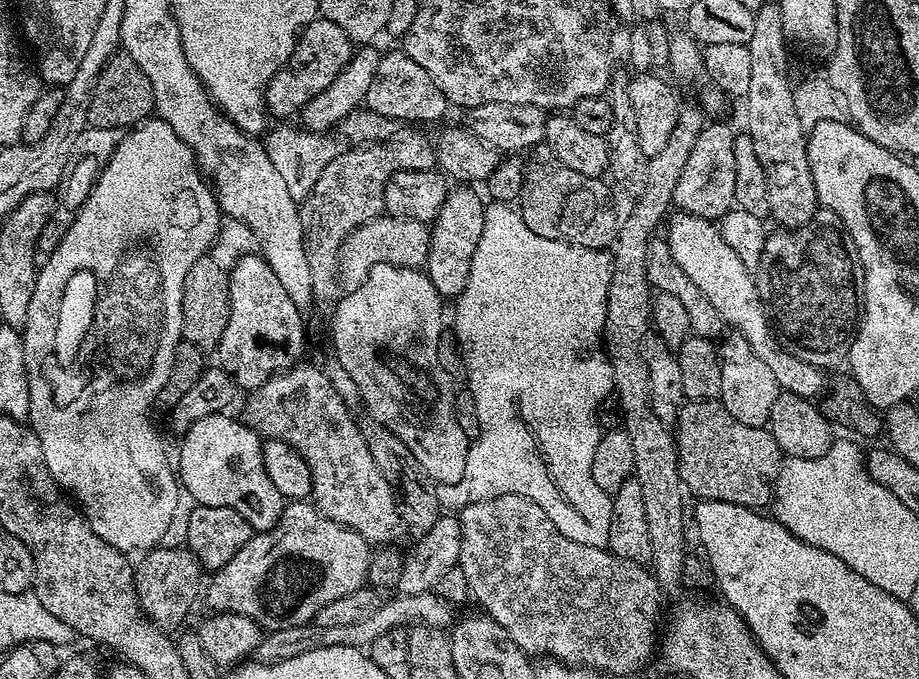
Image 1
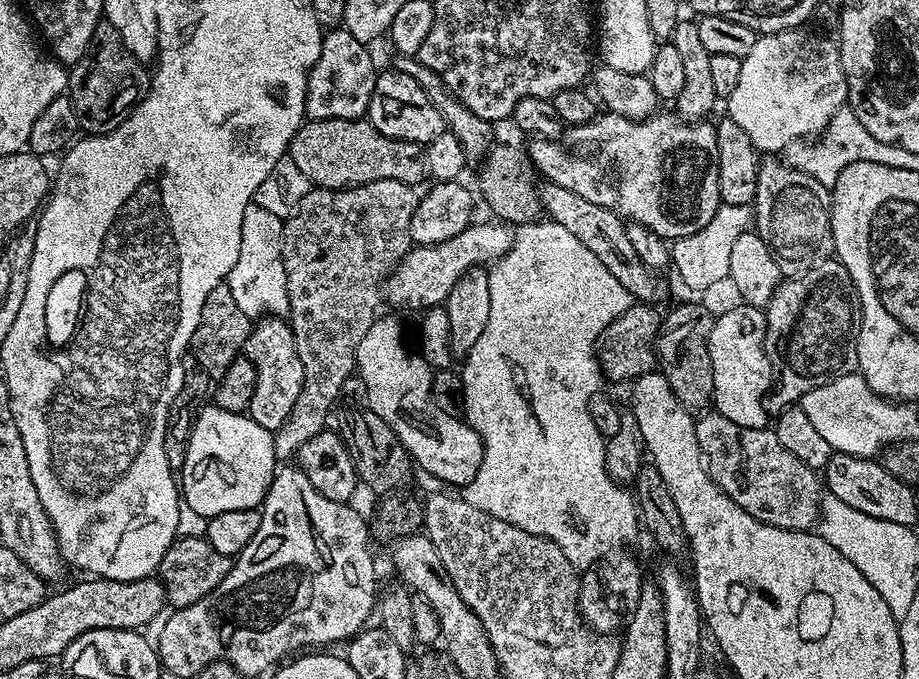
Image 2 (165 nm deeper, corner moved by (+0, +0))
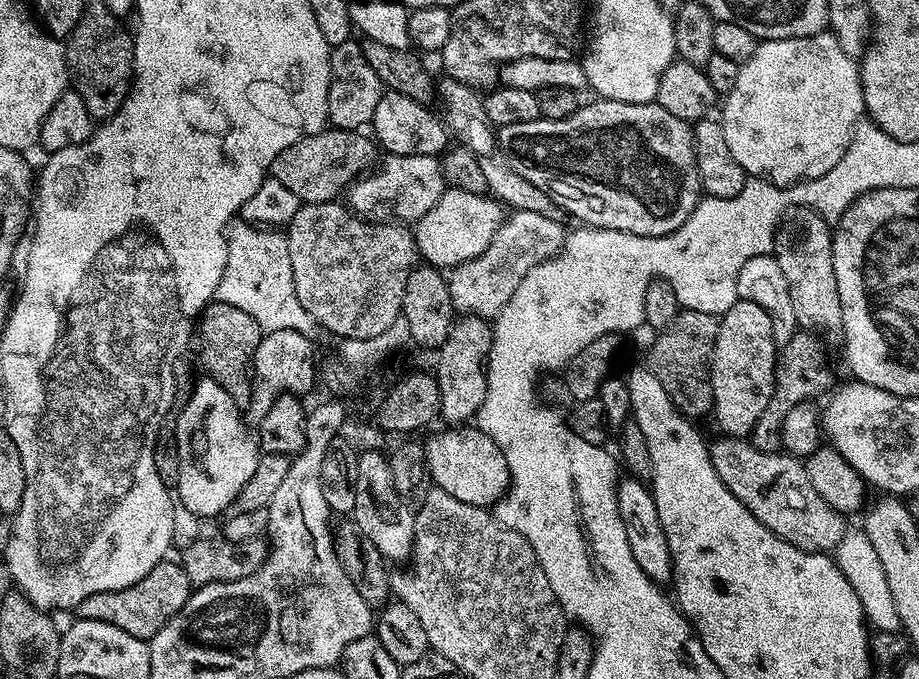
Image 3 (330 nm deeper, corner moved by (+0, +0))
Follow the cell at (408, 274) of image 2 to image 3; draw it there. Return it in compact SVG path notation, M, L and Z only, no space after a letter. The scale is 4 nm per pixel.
M513 211L496 232L490 246L478 258L457 264L446 279L452 307L457 313L495 318L510 302L518 282L526 278L536 264L551 261L563 249L566 228L560 220L551 220L542 214Z

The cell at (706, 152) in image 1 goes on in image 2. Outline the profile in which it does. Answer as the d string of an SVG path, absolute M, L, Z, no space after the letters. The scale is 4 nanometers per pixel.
M660 110L645 120L631 120L605 111L582 126L568 128L559 138L529 139L526 151L532 167L547 183L566 186L566 190L574 190L574 194L586 198L586 202L606 206L625 221L641 224L664 240L675 242L702 230L721 206L718 142L715 123L681 120L668 112Z

